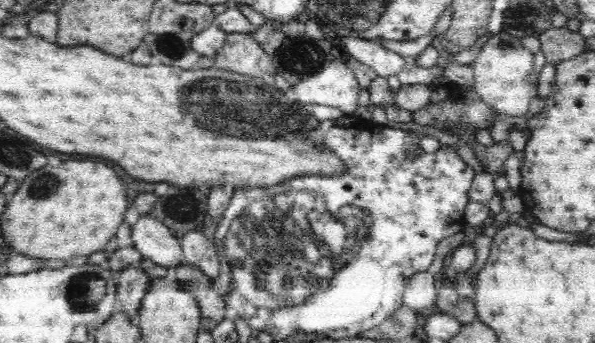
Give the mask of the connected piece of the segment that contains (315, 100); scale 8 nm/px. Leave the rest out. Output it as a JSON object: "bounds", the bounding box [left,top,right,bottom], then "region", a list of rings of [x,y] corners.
{"bounds":[291,59,360,118],"region":[[[333,59],[318,73],[292,86],[291,95],[301,104],[336,106],[350,118],[358,108],[360,84],[342,59]]]}

